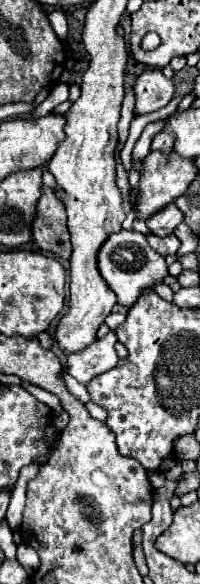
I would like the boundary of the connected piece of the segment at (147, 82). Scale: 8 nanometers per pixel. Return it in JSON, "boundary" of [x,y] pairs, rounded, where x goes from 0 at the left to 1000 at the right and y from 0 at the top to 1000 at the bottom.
{"boundary":[[[795,118],[715,122],[675,139],[675,197],[765,193],[805,183],[825,183],[875,156],[875,146],[855,135],[835,135]]]}

